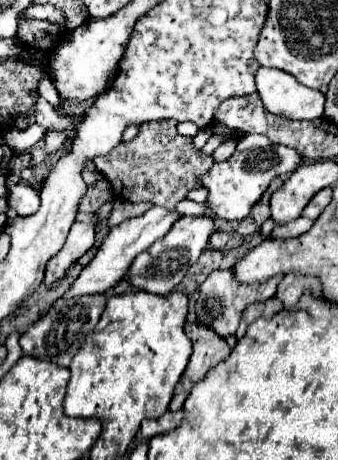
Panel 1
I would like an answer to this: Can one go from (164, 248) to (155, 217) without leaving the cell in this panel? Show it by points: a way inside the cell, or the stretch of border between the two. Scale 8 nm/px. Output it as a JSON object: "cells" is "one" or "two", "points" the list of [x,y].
{"cells":"two","points":[[122,280],[135,257],[142,254],[144,250],[147,250],[155,241],[166,237],[175,221],[178,221],[182,216]]}

